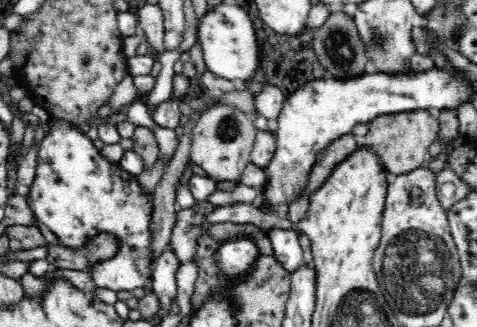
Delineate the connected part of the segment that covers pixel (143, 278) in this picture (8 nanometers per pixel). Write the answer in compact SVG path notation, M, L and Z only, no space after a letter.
M62 120L48 125L47 134L37 148L35 176L28 196L28 208L36 219L50 229L62 248L83 248L91 237L110 232L120 239L118 254L94 261L87 273L95 286L132 290L149 283L152 267L147 260L149 220L153 197L141 193L137 177L122 170L116 162L106 161L85 137L84 129L64 125Z

